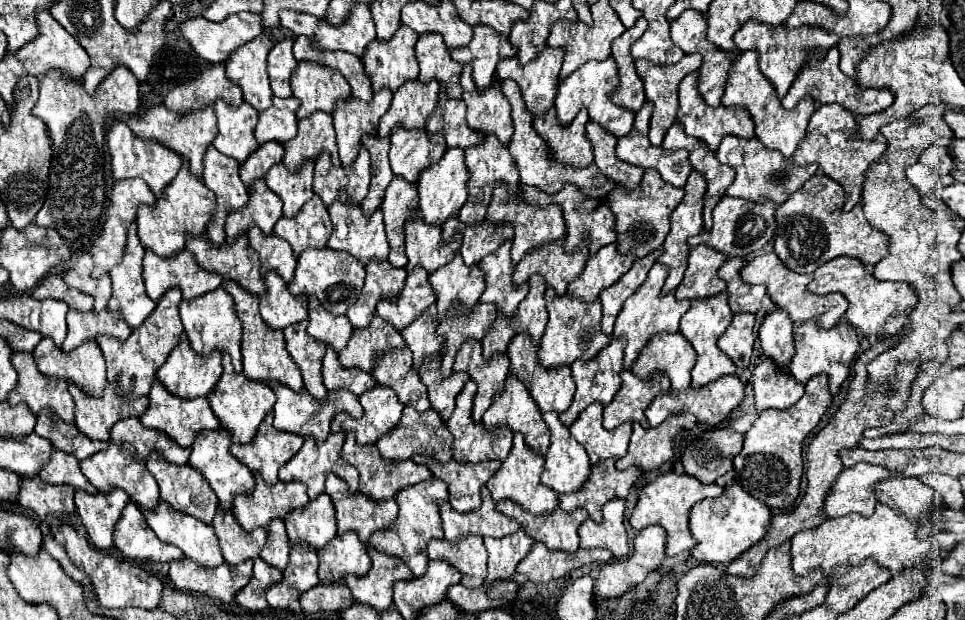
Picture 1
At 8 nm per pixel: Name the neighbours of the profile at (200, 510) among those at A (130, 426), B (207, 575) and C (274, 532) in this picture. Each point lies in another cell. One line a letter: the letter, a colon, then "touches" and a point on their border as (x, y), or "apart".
A: touches (163, 459)
B: apart
C: apart

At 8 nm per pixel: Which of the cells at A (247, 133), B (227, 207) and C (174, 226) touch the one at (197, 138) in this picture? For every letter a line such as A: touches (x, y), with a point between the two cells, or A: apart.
A: touches (216, 122)
B: touches (203, 160)
C: touches (190, 172)

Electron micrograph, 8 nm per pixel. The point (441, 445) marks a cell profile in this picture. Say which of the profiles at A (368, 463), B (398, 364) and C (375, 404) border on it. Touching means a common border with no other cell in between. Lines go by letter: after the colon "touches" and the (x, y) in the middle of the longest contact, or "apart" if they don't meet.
A: touches (389, 461)
B: touches (417, 410)
C: touches (392, 428)

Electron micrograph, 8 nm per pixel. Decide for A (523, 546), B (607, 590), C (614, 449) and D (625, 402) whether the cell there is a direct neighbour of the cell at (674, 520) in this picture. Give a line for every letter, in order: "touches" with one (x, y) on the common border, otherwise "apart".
A: apart
B: touches (665, 534)
C: apart
D: apart

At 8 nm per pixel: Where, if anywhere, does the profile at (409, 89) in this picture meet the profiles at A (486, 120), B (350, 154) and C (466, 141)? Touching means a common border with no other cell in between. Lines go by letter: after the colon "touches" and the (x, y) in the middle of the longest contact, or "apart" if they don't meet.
A: apart
B: touches (384, 114)
C: touches (435, 107)

